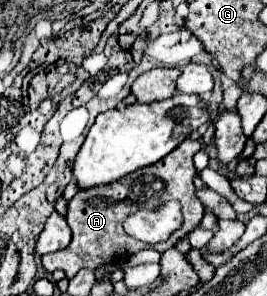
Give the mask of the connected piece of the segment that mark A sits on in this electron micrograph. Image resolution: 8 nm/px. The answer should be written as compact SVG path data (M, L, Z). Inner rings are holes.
M185 138L169 158L161 158L161 162L155 162L153 166L147 166L143 172L137 174L127 174L125 178L109 184L109 186L97 186L89 190L81 190L73 196L67 208L67 224L73 230L73 240L67 248L55 252L55 254L45 254L41 256L41 264L47 272L53 270L63 270L67 278L73 278L81 268L91 268L95 270L101 264L111 264L123 258L129 258L137 254L143 248L155 248L157 252L165 252L167 248L173 248L179 238L187 236L195 226L199 226L203 218L203 204L195 196L195 186L193 178L197 174L193 166L193 156L201 150L201 142ZM169 200L179 200L183 208L183 224L179 230L171 234L167 242L155 244L155 246L143 246L143 242L131 238L123 230L123 220L127 214L133 214L137 210L157 210L161 202Z

